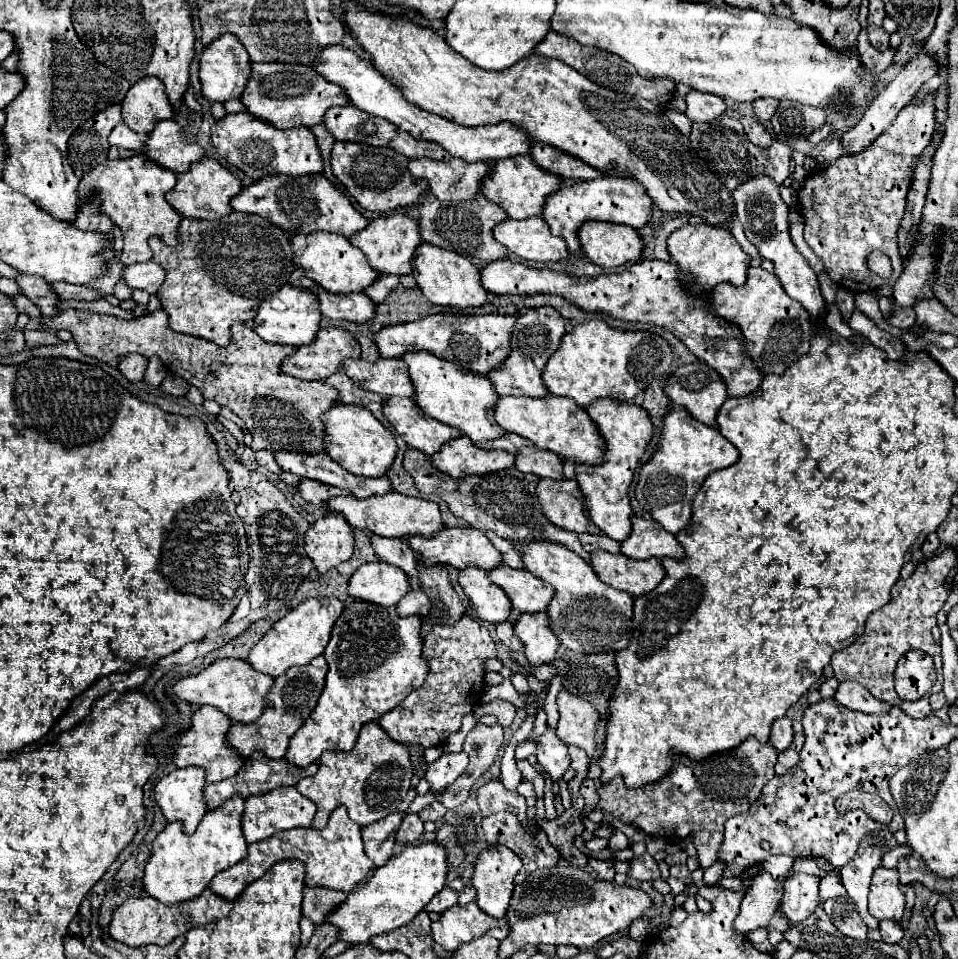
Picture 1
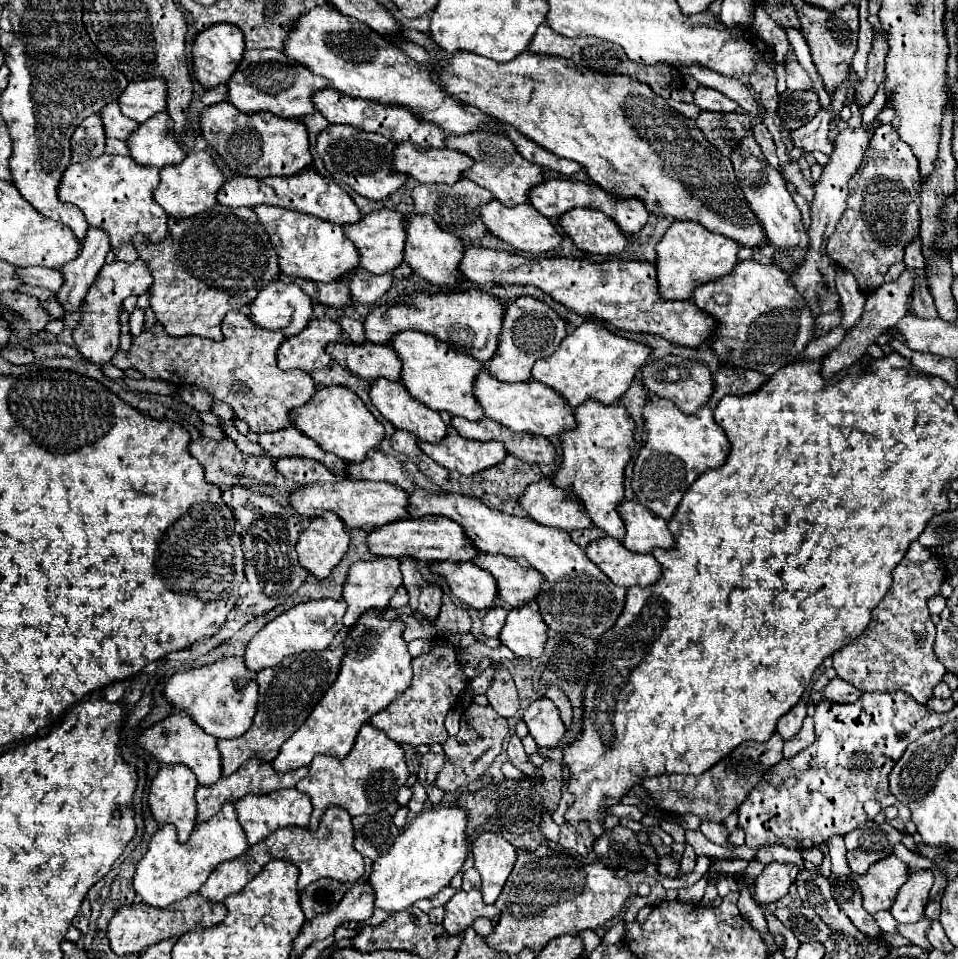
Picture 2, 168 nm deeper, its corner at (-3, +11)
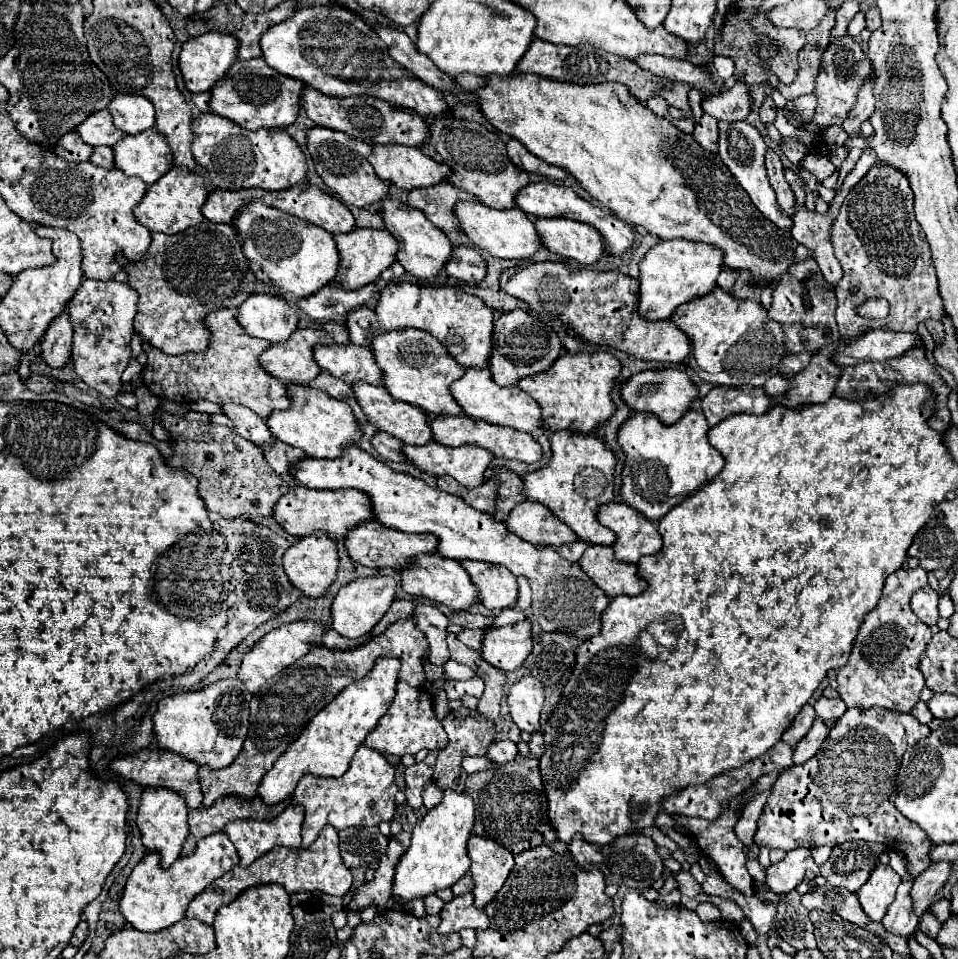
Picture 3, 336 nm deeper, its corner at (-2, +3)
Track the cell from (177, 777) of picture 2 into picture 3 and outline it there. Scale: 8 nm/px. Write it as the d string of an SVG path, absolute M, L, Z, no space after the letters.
M146 787L142 793L142 801L138 807L136 823L142 833L142 843L150 851L158 851L162 855L162 867L170 867L182 849L182 843L188 837L188 805L180 793L162 787Z

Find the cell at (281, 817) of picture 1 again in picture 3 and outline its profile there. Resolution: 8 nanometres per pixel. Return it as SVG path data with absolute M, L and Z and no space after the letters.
M288 805L278 817L274 819L266 819L266 821L260 821L260 819L250 819L250 821L240 821L240 819L234 819L230 821L224 831L226 835L230 837L230 841L234 843L234 847L238 849L238 855L240 855L240 865L242 867L248 867L254 859L258 859L260 855L268 853L270 847L276 847L276 845L284 845L284 847L298 847L302 843L302 821L304 821L304 809L302 805Z

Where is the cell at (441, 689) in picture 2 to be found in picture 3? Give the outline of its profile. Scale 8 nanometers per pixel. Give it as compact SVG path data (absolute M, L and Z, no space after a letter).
M398 681L394 703L390 705L388 713L378 721L374 731L368 733L364 743L384 755L398 757L416 755L420 749L444 749L448 745L448 735L442 723L436 719L432 693L426 687L412 687L406 685L406 681Z

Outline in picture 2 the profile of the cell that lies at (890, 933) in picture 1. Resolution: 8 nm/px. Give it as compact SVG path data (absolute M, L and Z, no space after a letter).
M919 869L919 871L913 871L909 879L903 883L891 907L891 915L899 921L899 925L917 923L923 919L923 909L929 901L933 879L935 879L933 871Z

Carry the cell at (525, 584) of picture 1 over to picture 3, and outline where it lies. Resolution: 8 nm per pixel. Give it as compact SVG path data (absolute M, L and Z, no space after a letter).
M460 561L480 593L480 603L492 611L512 609L518 601L516 575L502 565L482 561Z

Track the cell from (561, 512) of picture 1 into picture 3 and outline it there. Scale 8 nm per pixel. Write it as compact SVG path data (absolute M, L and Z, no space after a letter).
M528 499L518 503L510 511L506 519L506 527L518 537L522 537L524 541L530 541L532 545L538 545L538 547L544 547L544 545L560 547L564 543L572 543L574 539L578 539L576 533L570 527L566 527L544 505Z

